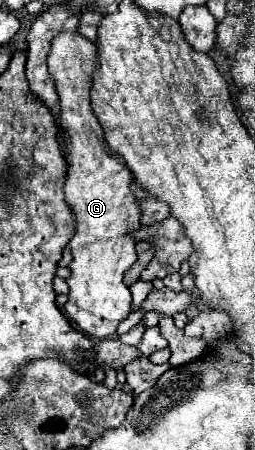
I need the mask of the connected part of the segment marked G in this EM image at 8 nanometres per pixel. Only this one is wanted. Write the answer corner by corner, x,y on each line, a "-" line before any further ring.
59,33
53,39
53,47
49,53
49,73
53,75
57,83
57,93
61,97
61,127
67,141
67,153
69,153
69,169
67,169
67,181
65,181
65,201
73,211
75,217
75,235
69,241
69,249
73,255
71,261
71,279
67,279
69,285
69,301
65,303
65,311
69,319
75,323
79,331
93,339
103,339
115,333
119,321
127,319
131,311
131,291
123,283
125,271
135,263
135,241
131,239
131,233
141,225
139,223
139,205
135,203
135,195
131,193
129,185
133,181
131,171
127,169
123,157
117,153
111,153
103,127
99,125
93,107
91,107
91,85
93,85
93,73
97,61
97,47
89,39
77,33

